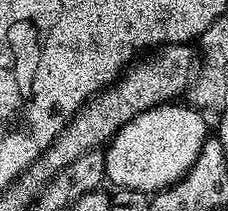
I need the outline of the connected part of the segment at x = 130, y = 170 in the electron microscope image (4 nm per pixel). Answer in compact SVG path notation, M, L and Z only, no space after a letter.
M171 102L138 113L112 136L103 157L104 173L113 188L155 193L177 183L195 165L204 140L210 135L204 120L207 118L191 105L176 106L180 105Z

